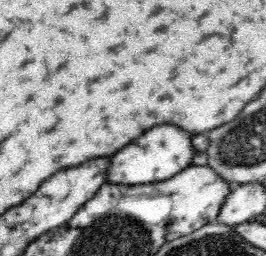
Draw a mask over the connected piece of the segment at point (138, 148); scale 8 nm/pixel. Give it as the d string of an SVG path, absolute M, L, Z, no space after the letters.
M158 125L148 129L140 139L134 139L128 147L114 154L108 165L107 181L111 185L140 185L171 179L187 167L198 153L192 145L191 134L176 125Z

